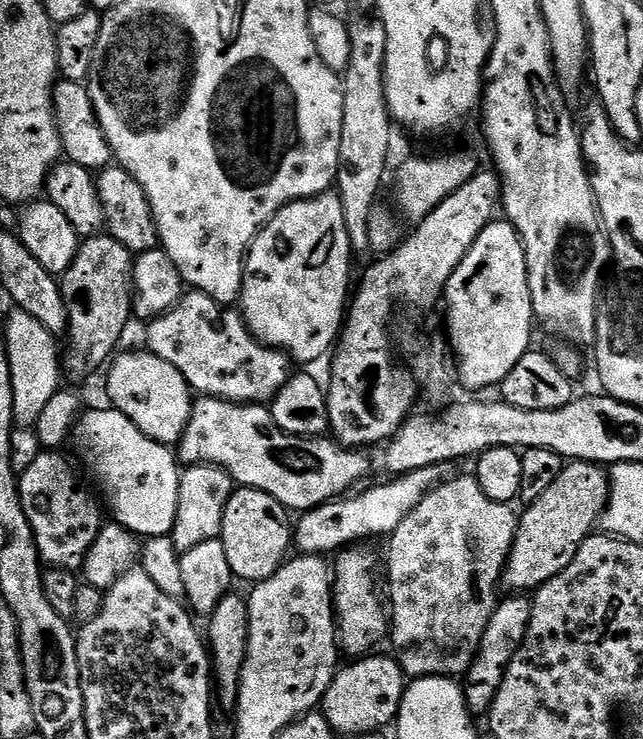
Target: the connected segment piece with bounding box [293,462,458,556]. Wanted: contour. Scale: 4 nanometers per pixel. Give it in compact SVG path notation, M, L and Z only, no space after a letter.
M454 462L436 463L422 470L410 471L406 475L388 480L386 484L374 486L352 498L346 496L328 501L320 507L303 513L295 523L293 541L301 555L329 555L348 545L363 541L368 536L390 536L401 525L402 519L418 506L430 489L457 475Z

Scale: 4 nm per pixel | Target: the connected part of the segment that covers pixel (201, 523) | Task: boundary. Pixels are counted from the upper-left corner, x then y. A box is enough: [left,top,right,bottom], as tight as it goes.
[170,464,234,553]

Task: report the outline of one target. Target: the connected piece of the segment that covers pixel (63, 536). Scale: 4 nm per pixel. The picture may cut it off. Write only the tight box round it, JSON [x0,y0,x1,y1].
[19,450,106,570]

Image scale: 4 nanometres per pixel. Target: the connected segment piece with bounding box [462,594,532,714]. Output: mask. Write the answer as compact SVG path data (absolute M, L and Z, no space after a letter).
M512 594L509 597L509 600L501 599L497 603L496 613L490 618L486 626L486 634L482 634L480 648L462 680L464 701L468 704L469 712L473 714L479 714L479 712L484 714L491 708L502 686L504 672L508 669L508 664L514 658L514 654L520 649L520 643L524 640L528 629L532 613L531 599L524 594Z

